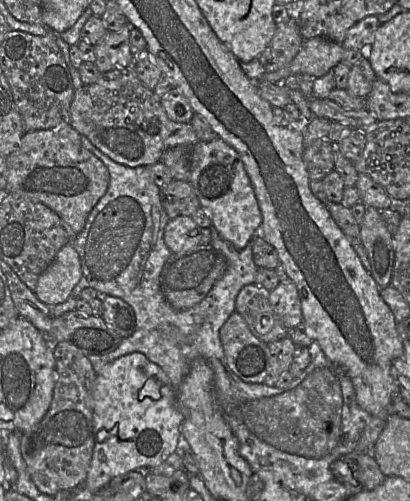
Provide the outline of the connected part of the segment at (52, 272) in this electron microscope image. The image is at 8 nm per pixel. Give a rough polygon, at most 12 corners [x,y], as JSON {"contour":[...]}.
{"contour":[[63,246],[40,275],[36,297],[65,302],[82,276],[79,255]]}

